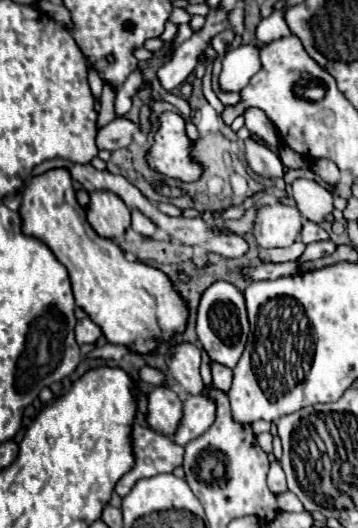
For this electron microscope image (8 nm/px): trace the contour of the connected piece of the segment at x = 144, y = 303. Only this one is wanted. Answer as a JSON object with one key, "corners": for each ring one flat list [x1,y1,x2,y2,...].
{"corners":[[63,167,45,171,43,175,35,175,27,181,23,193,21,193,21,207,19,215,23,219,23,233,31,235,35,239,41,239,53,255,67,267,69,279,73,285,75,303,101,327,105,339,113,345,125,345,133,353,151,353,159,347,159,343,169,341,177,333,183,333,187,327,189,307,181,293,175,291,171,279,141,261,127,261,123,251,111,241,99,237,93,227,85,219,85,209,75,199,75,189,71,181,71,173,63,171]]}

